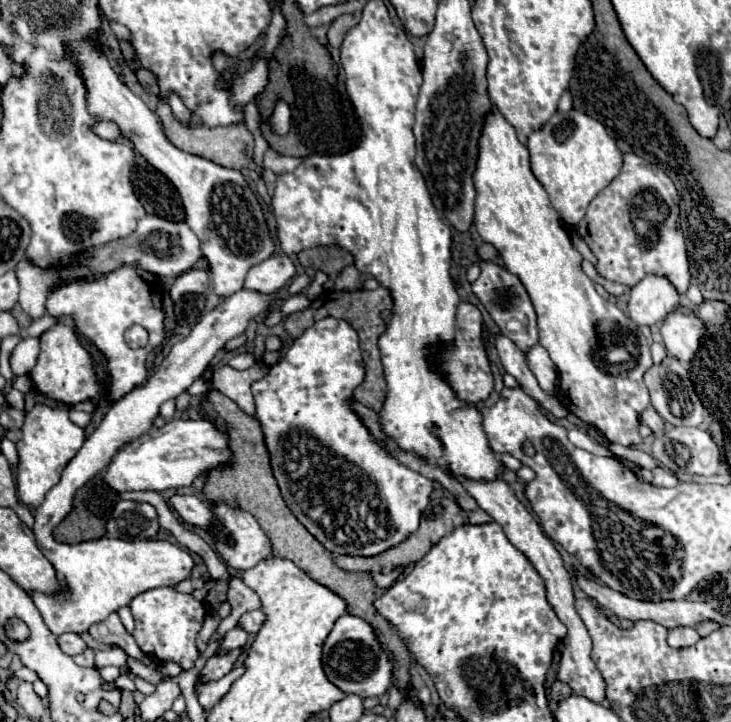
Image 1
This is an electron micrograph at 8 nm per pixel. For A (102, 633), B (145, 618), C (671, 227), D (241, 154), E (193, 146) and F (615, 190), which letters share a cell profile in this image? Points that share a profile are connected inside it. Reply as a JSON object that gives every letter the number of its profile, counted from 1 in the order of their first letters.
{"A":1,"B":2,"C":3,"D":4,"E":4,"F":3}

